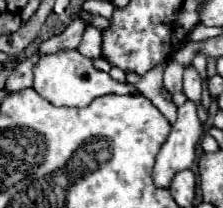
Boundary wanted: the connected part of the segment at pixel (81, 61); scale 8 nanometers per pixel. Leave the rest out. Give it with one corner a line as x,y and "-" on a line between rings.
77,49
71,51
57,51
55,55
39,55
39,61
33,67
35,83
33,89
47,99
53,105
65,105
65,107
85,107
93,99
103,97
103,95
139,95
135,85
123,81
111,79
109,73
99,73
99,69
93,67
93,61
83,57

